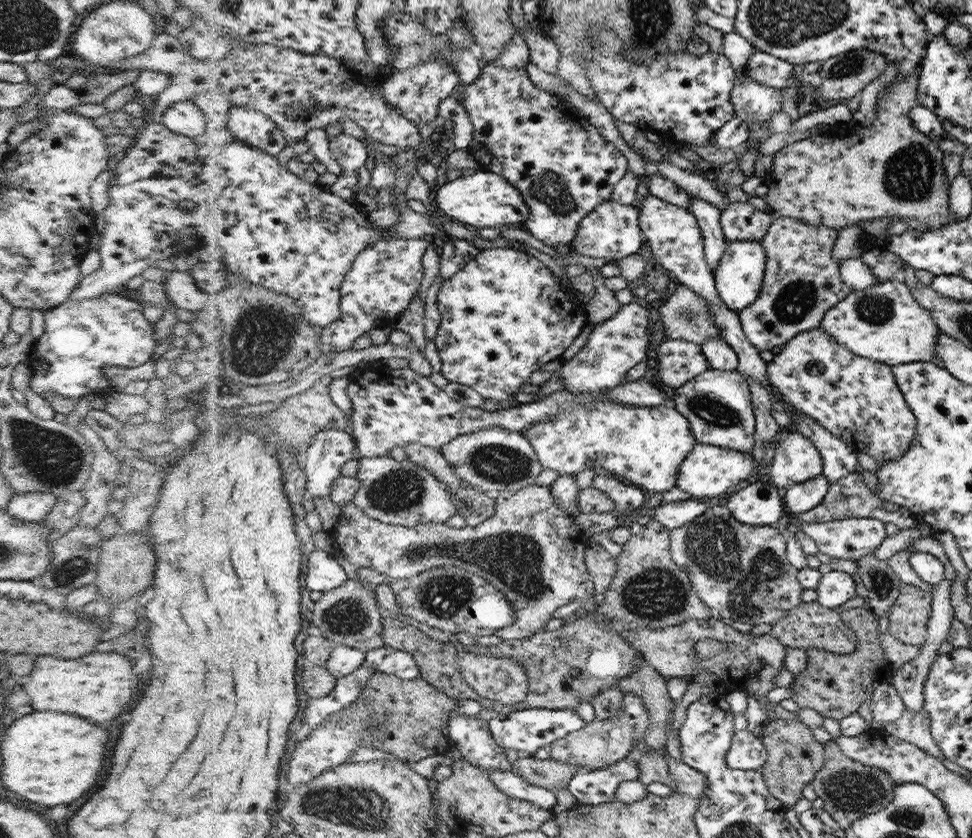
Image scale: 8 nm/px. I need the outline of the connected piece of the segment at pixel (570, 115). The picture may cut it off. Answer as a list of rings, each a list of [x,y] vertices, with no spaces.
[[[485,65],[478,80],[463,86],[462,91],[462,104],[473,126],[473,142],[468,150],[481,164],[482,171],[502,176],[520,191],[530,208],[530,215],[524,222],[527,232],[549,247],[574,241],[579,223],[596,207],[610,201],[615,186],[624,179],[626,155],[608,142],[568,99],[534,86],[526,68]]]

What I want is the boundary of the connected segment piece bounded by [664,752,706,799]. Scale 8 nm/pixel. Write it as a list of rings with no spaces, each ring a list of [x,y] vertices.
[[[665,754],[669,773],[674,779],[674,785],[676,785],[676,792],[686,794],[688,797],[700,798],[704,796],[706,792],[706,777],[704,774],[684,764],[682,761],[675,760]]]

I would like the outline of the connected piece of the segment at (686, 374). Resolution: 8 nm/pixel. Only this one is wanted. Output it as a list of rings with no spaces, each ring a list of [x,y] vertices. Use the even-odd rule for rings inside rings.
[[[668,339],[656,350],[656,383],[678,388],[707,371],[709,364],[702,346],[694,342]]]

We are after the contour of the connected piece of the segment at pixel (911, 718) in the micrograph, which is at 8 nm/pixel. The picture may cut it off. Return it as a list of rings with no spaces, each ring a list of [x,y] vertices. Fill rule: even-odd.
[[[924,708],[918,713],[910,713],[910,711],[904,710],[902,717],[894,722],[886,723],[884,730],[887,735],[915,744],[934,758],[941,760],[945,758],[944,753],[930,733],[930,719],[924,713]]]

